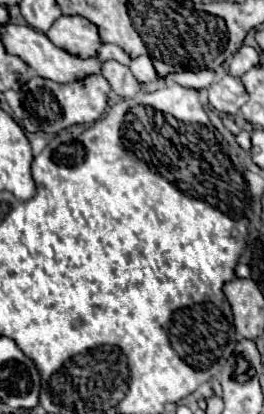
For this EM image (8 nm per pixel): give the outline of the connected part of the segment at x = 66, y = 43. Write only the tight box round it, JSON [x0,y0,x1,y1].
[46,17,100,59]

